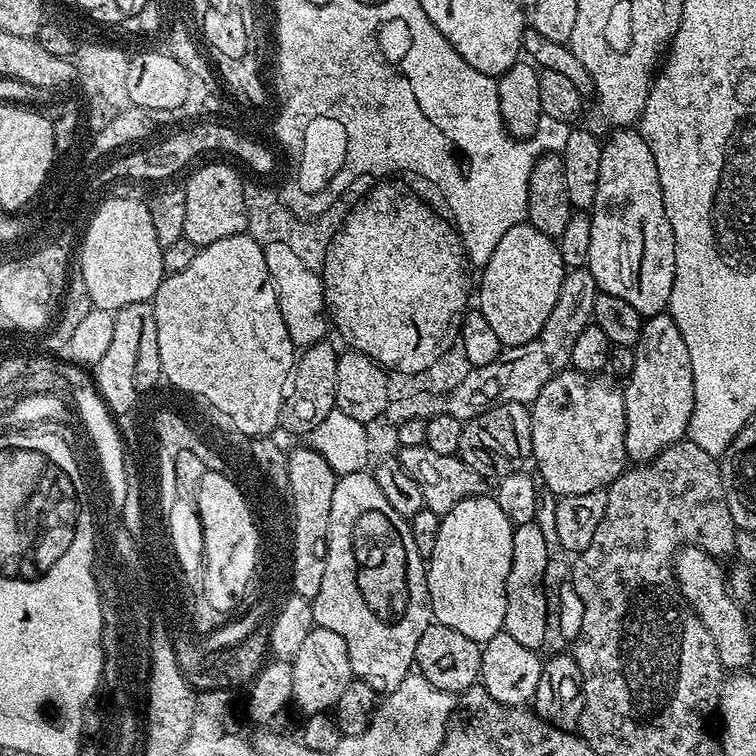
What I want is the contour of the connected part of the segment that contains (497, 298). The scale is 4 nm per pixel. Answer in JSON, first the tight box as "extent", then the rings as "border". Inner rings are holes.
{"extent":[478,223,566,348],"border":[[[530,223],[510,226],[506,234],[502,234],[502,242],[494,246],[494,254],[490,254],[490,262],[482,266],[484,272],[480,276],[480,304],[478,311],[490,322],[494,334],[498,334],[498,342],[504,348],[522,346],[522,342],[530,342],[542,326],[546,326],[546,318],[550,318],[550,310],[554,310],[554,302],[558,302],[558,290],[562,290],[562,278],[566,269],[562,262],[560,245],[555,239],[542,234]]]}

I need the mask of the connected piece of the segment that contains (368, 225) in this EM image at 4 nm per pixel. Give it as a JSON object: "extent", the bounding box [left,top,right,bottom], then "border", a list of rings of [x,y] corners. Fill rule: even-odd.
{"extent":[333,182,470,378],"border":[[[393,182],[388,188],[372,192],[372,196],[356,208],[352,220],[346,222],[346,244],[360,248],[360,256],[352,256],[345,262],[344,288],[340,282],[333,283],[336,322],[346,326],[346,344],[351,351],[366,354],[381,368],[392,374],[401,372],[404,378],[426,370],[430,362],[440,357],[469,307],[470,265],[464,254],[464,241],[445,220],[414,193],[407,192],[400,182]]]}

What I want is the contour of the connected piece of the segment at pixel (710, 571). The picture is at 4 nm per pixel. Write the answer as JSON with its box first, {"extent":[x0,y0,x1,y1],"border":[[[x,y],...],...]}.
{"extent":[674,547,752,670],"border":[[[681,547],[674,561],[676,585],[680,587],[685,602],[698,614],[702,626],[710,630],[710,638],[714,638],[721,668],[744,670],[752,660],[752,632],[748,629],[748,620],[744,617],[743,610],[740,609],[743,607],[732,595],[726,572],[720,569],[720,564],[717,557],[708,555],[703,548]]]}

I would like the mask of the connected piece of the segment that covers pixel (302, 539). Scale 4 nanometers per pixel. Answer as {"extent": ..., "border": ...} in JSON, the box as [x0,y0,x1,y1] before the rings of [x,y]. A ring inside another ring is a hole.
{"extent":[287,447,338,600],"border":[[[311,447],[296,448],[287,453],[288,494],[292,504],[292,542],[296,546],[296,563],[290,572],[291,591],[297,596],[312,600],[322,587],[322,577],[326,575],[326,554],[328,553],[328,523],[330,522],[330,502],[334,499],[334,486],[338,475],[326,457]]]}

